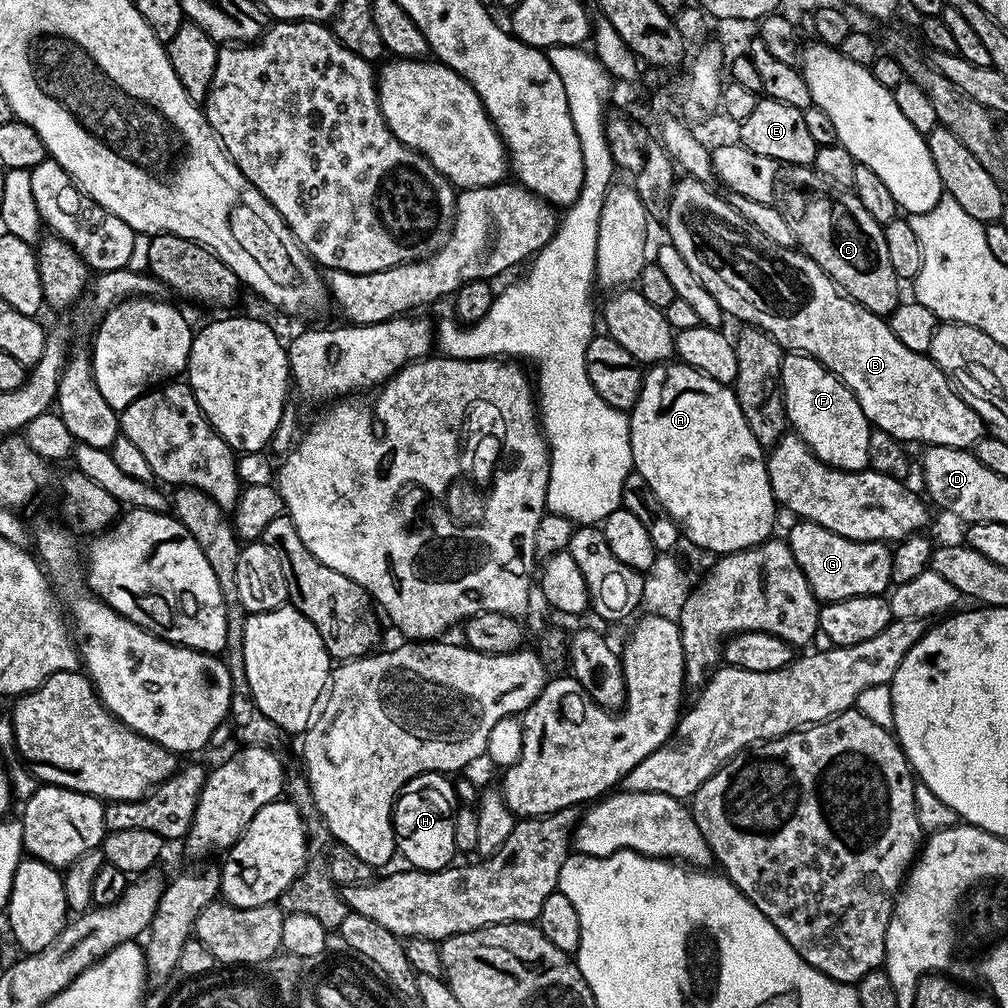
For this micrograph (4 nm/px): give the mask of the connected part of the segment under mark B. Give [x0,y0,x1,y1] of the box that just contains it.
[666,175,986,450]

